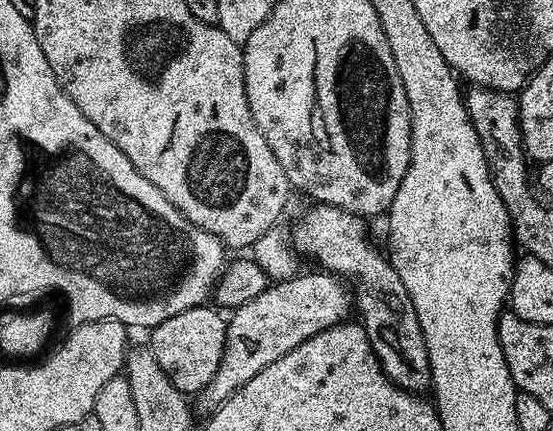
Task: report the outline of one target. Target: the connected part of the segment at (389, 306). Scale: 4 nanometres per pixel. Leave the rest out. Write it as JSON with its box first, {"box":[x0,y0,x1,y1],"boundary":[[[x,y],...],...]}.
{"box":[289,203,431,394],"boundary":[[[315,203],[310,207],[312,209],[289,231],[289,240],[296,254],[316,261],[322,272],[333,273],[350,282],[353,305],[357,317],[358,313],[360,317],[358,320],[385,375],[394,385],[422,394],[423,388],[426,390],[431,383],[429,355],[421,335],[421,323],[417,323],[417,311],[413,311],[413,299],[409,299],[409,291],[405,291],[401,275],[393,271],[384,250],[371,242],[367,234],[368,222],[364,218],[332,205]]]}

